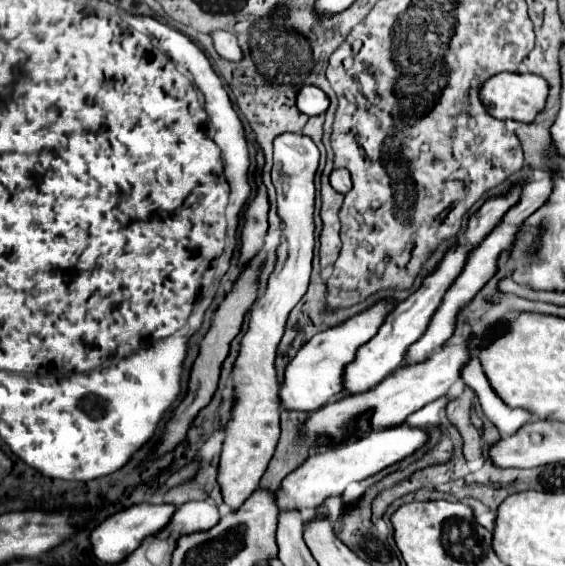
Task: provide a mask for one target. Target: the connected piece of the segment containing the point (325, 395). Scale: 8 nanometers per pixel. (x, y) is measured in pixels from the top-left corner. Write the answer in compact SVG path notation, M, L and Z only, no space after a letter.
M379 302L373 308L349 318L347 322L343 322L339 326L315 334L297 352L297 356L285 366L285 378L279 386L281 408L311 412L311 410L317 410L317 408L325 406L327 402L335 400L341 394L343 366L355 358L355 352L363 342L369 342L377 334L377 328L383 324L385 316L391 310L393 310L393 302Z

